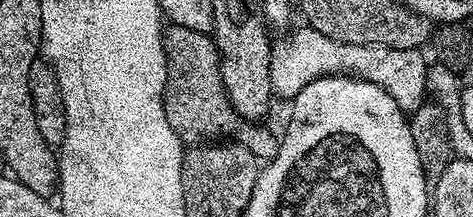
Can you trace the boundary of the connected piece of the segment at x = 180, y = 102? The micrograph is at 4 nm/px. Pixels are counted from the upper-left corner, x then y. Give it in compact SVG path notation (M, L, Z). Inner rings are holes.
M170 24L164 30L167 55L167 83L165 84L165 110L167 123L177 132L186 146L217 143L222 139L245 145L262 162L277 154L278 134L264 129L264 124L240 117L229 101L221 78L221 56L217 44L208 33L191 31L187 27Z

